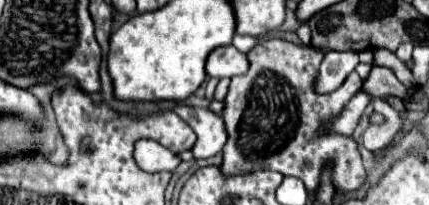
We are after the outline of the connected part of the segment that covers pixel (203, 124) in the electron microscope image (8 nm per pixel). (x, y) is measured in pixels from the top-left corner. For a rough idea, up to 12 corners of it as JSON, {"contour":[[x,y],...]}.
{"contour":[[201,107],[173,109],[197,133],[195,159],[217,155],[227,131],[221,115]]}

